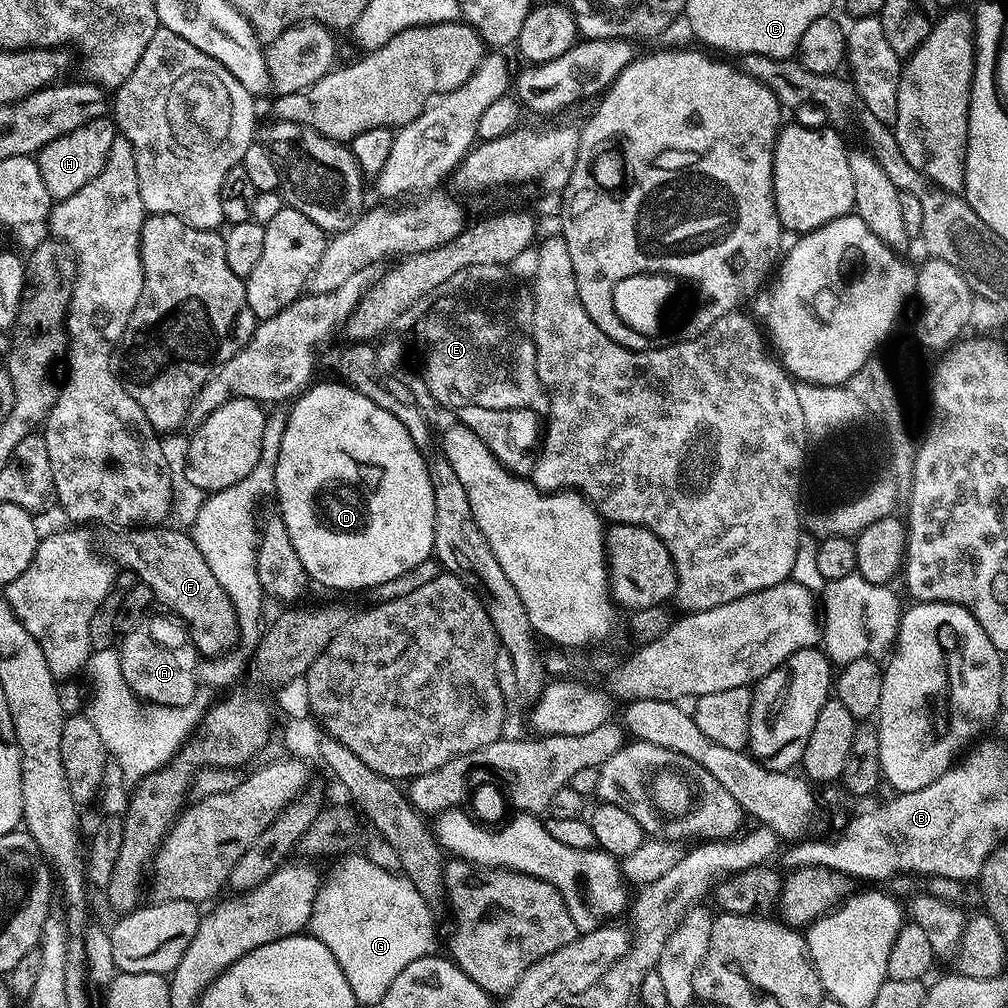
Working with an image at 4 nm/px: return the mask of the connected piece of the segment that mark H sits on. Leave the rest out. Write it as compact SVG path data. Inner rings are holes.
M102 115L78 126L76 130L62 134L62 138L54 138L35 153L38 174L42 174L42 183L52 195L53 201L65 200L78 194L78 190L82 190L90 178L98 178L98 174L102 174L102 166L106 166L110 146L114 146L117 134L115 123L107 115Z

